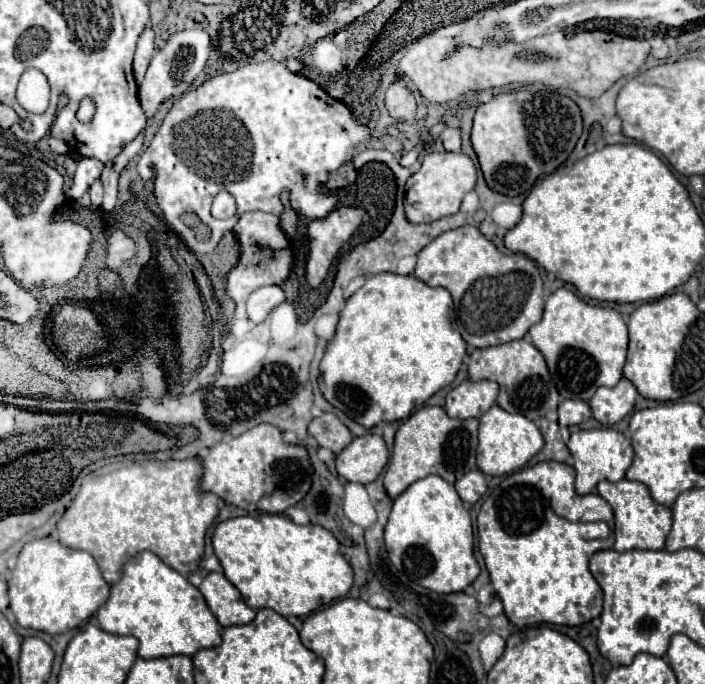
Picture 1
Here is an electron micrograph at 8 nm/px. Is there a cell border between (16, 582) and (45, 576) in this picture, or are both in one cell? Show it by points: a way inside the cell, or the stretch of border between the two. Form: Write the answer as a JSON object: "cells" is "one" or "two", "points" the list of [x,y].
{"cells":"one","points":[[31,574]]}

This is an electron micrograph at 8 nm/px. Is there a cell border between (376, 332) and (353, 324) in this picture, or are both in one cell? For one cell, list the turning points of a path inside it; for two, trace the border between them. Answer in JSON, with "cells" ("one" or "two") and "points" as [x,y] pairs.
{"cells":"one","points":[[364,328]]}

